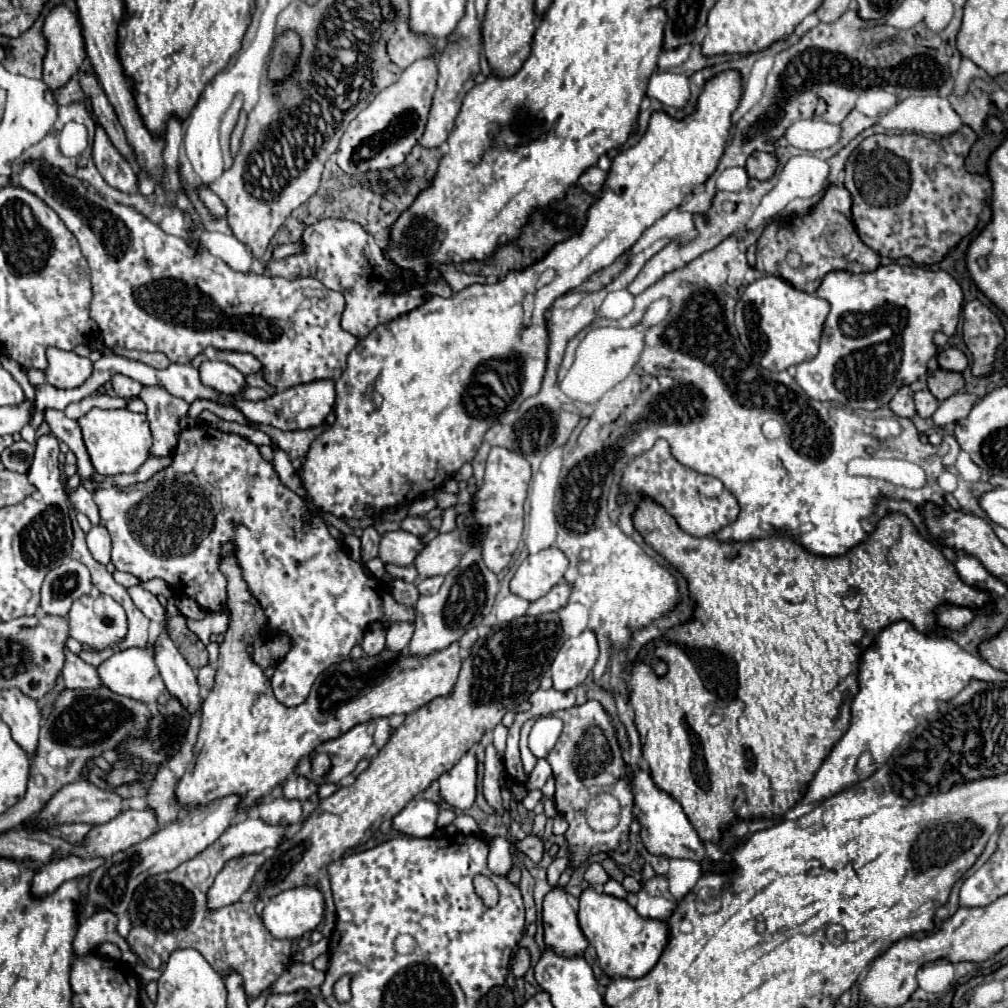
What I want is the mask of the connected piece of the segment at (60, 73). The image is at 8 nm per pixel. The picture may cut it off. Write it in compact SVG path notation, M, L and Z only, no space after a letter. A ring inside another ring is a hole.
M56 5L44 19L42 25L42 35L46 39L46 55L44 55L44 83L50 89L62 87L68 83L68 79L78 73L78 67L86 61L84 53L84 41L82 41L82 31L76 15L66 7L66 5Z

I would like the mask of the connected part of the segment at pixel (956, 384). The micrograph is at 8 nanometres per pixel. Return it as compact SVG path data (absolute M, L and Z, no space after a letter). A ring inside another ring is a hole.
M934 371L934 373L928 375L928 389L938 401L944 401L950 395L954 395L954 393L964 389L964 379L962 379L960 373Z

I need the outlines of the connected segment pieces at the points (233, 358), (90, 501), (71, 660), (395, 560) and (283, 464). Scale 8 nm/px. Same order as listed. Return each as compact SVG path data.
M218 351L218 359L226 361L230 365L234 365L240 373L244 375L252 375L262 371L262 363L258 359L254 359L248 353L230 353L230 351Z
M82 485L74 491L74 493L68 493L68 499L78 507L78 511L82 511L84 515L88 515L88 519L92 521L92 525L96 525L100 521L98 517L98 507L94 503L94 497L90 491L86 491Z
M66 649L66 665L62 671L62 677L66 681L66 689L98 689L102 687L102 681L92 665L86 665L78 655L70 653Z
M406 531L384 533L380 541L380 559L398 567L414 567L414 559L418 557L418 551L422 551L422 547L426 547L426 543Z
M274 443L274 457L276 457L276 459L272 461L272 465L274 465L274 471L276 471L278 477L280 477L280 483L286 485L288 489L292 489L294 493L306 497L306 491L302 489L302 483L300 483L300 479L298 479L298 475L296 475L296 469L294 469L292 463L290 463L290 457L288 457L286 451L282 451L276 443Z

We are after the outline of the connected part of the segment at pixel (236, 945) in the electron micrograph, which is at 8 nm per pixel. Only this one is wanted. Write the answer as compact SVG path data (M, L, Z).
M248 817L242 823L228 827L216 843L206 847L194 859L182 863L174 871L158 873L146 879L136 889L128 909L132 931L126 941L140 961L150 969L160 969L172 951L192 947L202 953L202 957L210 963L210 967L214 967L214 971L218 971L218 975L226 977L234 971L240 973L244 979L244 991L250 999L256 999L260 993L268 991L290 965L290 941L270 935L270 931L262 927L262 919L254 913L252 903L234 903L218 911L208 911L206 891L228 859L262 853L266 847L278 847L288 835L288 829L288 825L270 825L258 817Z

